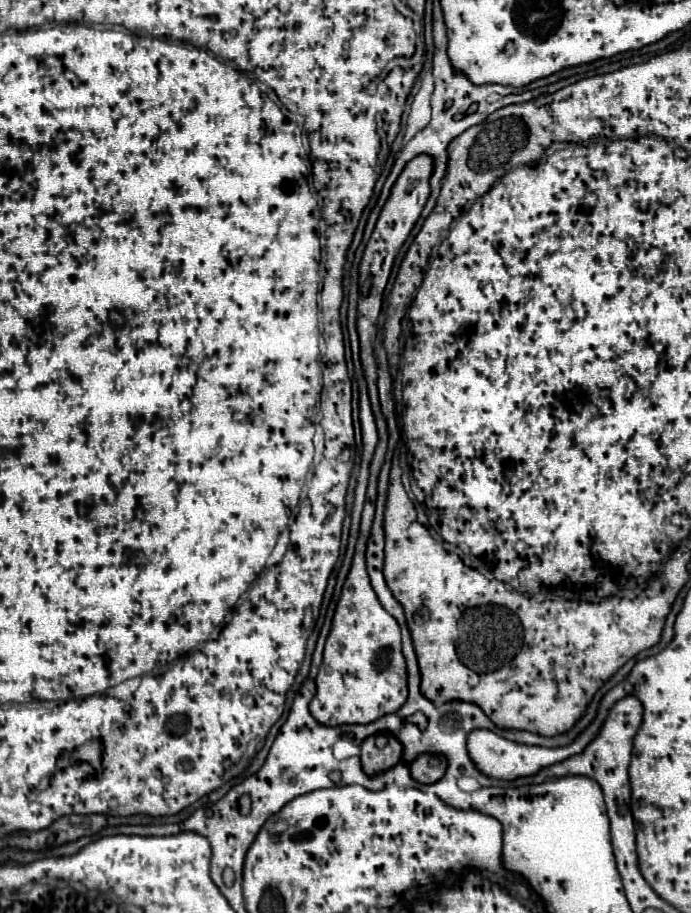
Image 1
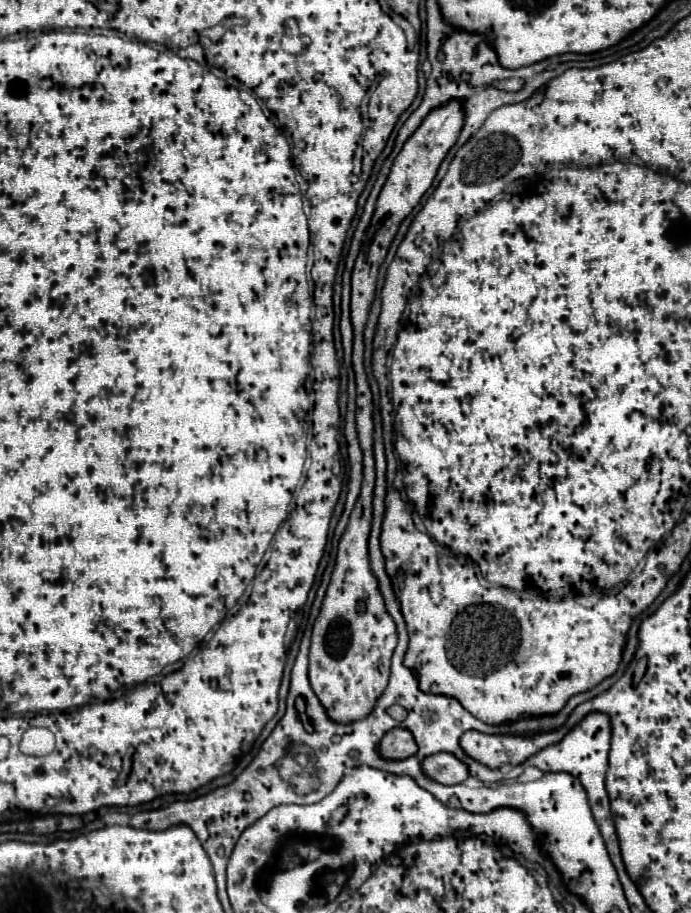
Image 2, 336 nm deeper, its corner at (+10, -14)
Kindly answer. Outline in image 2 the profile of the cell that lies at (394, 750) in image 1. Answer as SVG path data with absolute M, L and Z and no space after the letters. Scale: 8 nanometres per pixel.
M391 728L383 740L381 740L381 748L379 748L383 758L391 758L391 760L403 760L409 758L417 752L417 744L413 734L407 728Z

